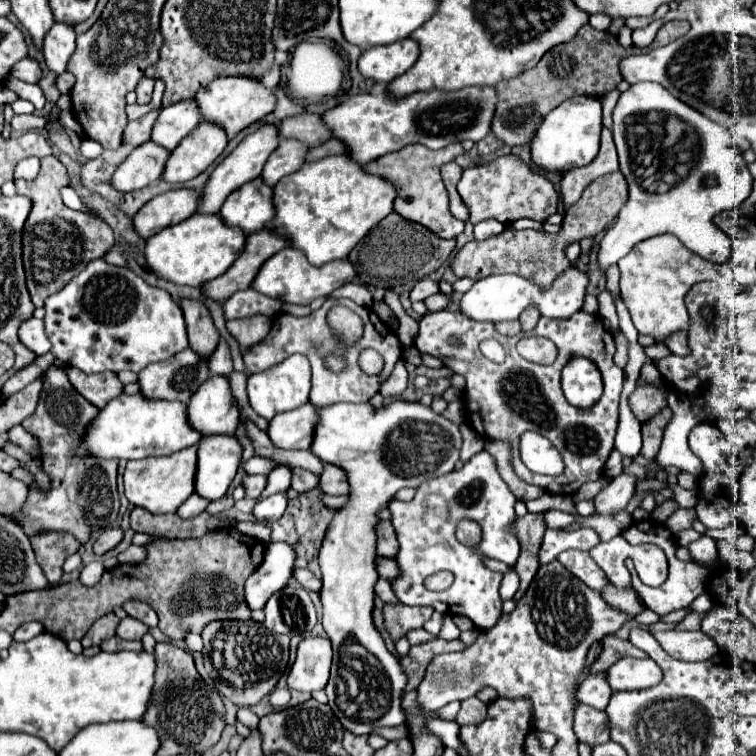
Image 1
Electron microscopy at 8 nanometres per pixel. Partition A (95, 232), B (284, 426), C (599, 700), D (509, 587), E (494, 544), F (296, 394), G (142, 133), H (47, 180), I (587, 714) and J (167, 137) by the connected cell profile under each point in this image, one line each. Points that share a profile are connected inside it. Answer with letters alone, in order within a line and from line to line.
A H
B
C
D
E
F
G
I
J

